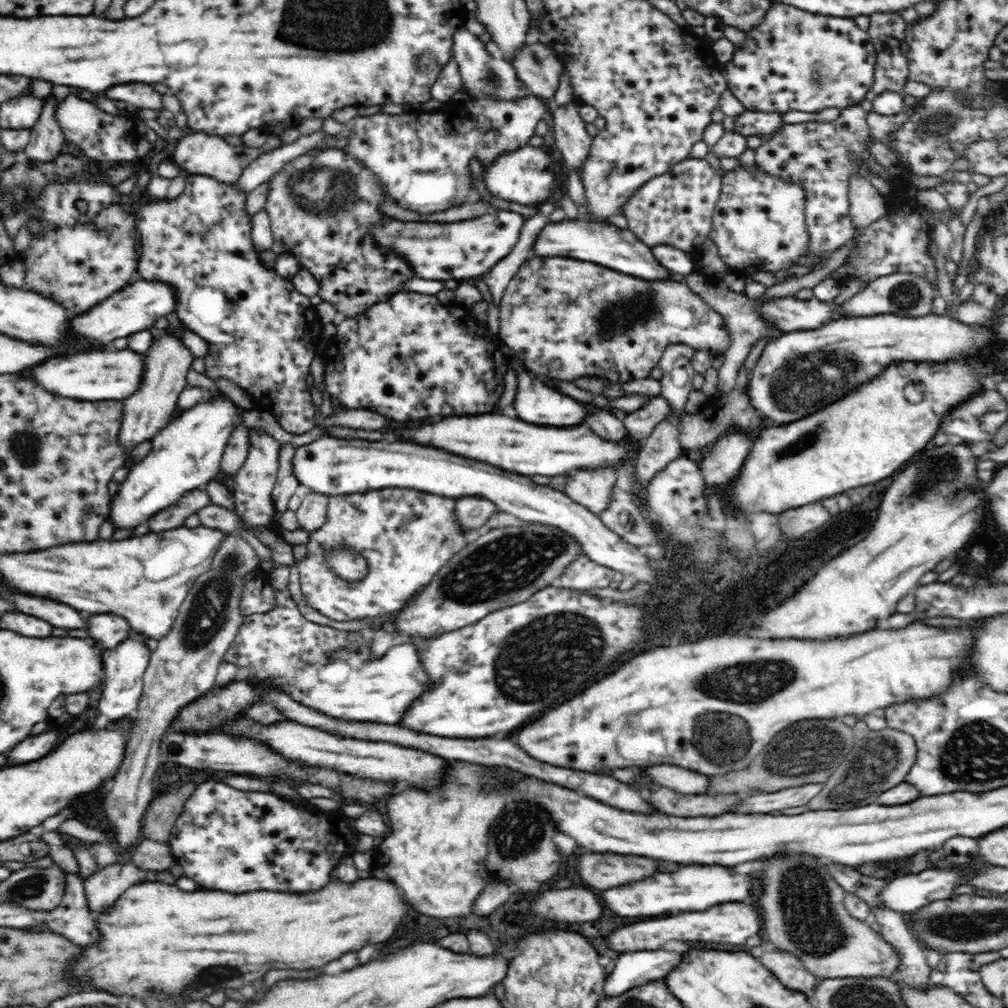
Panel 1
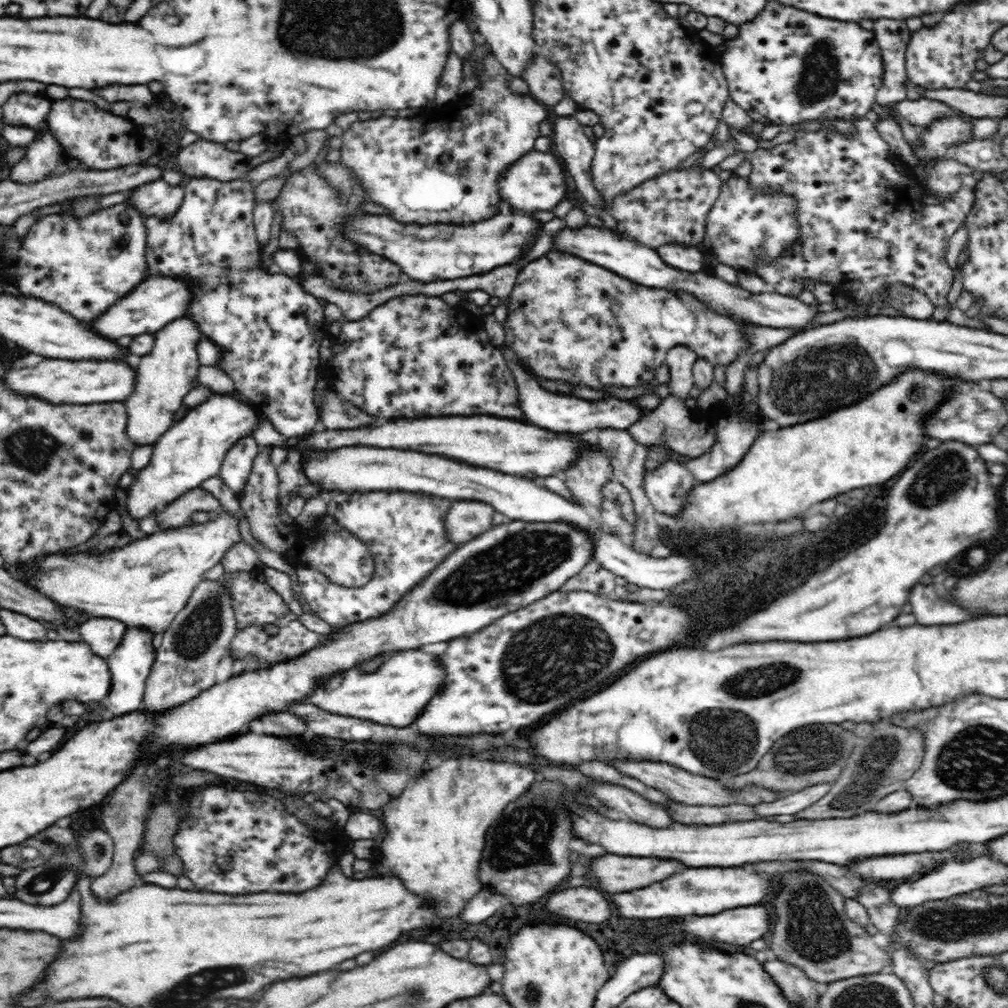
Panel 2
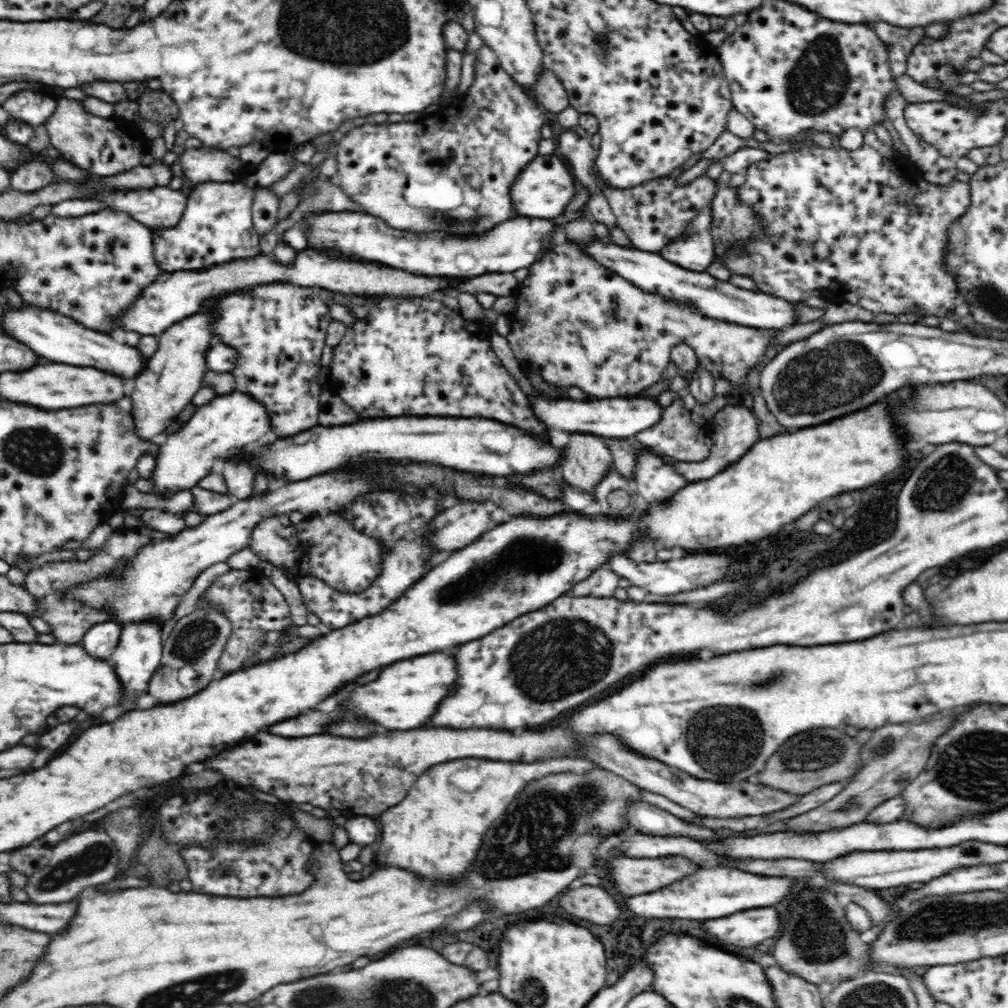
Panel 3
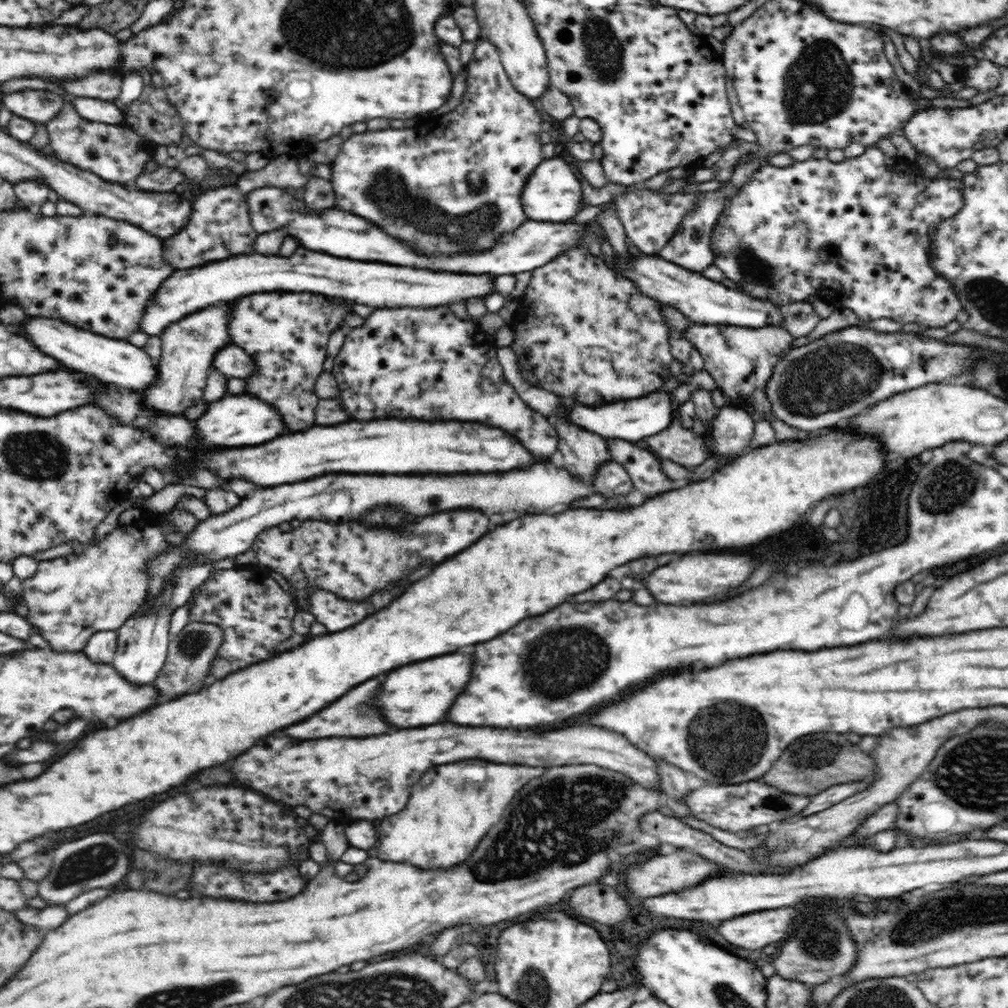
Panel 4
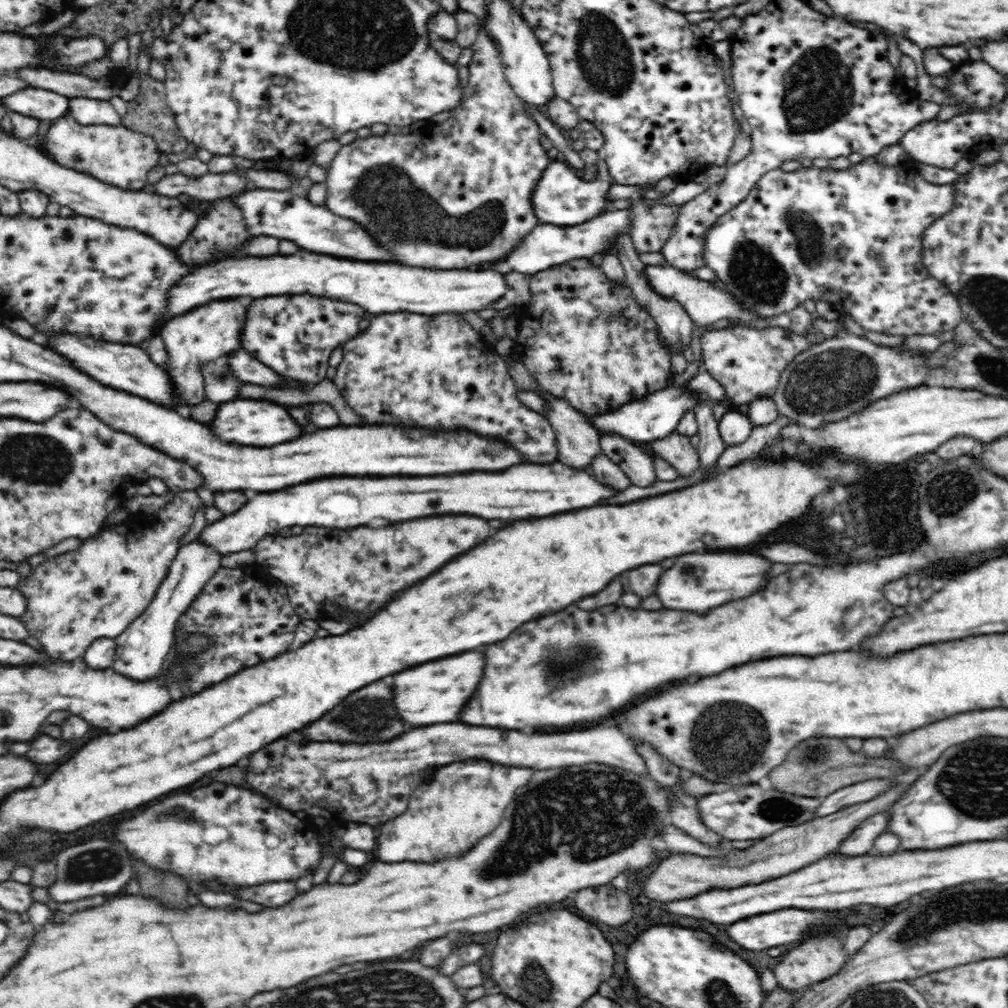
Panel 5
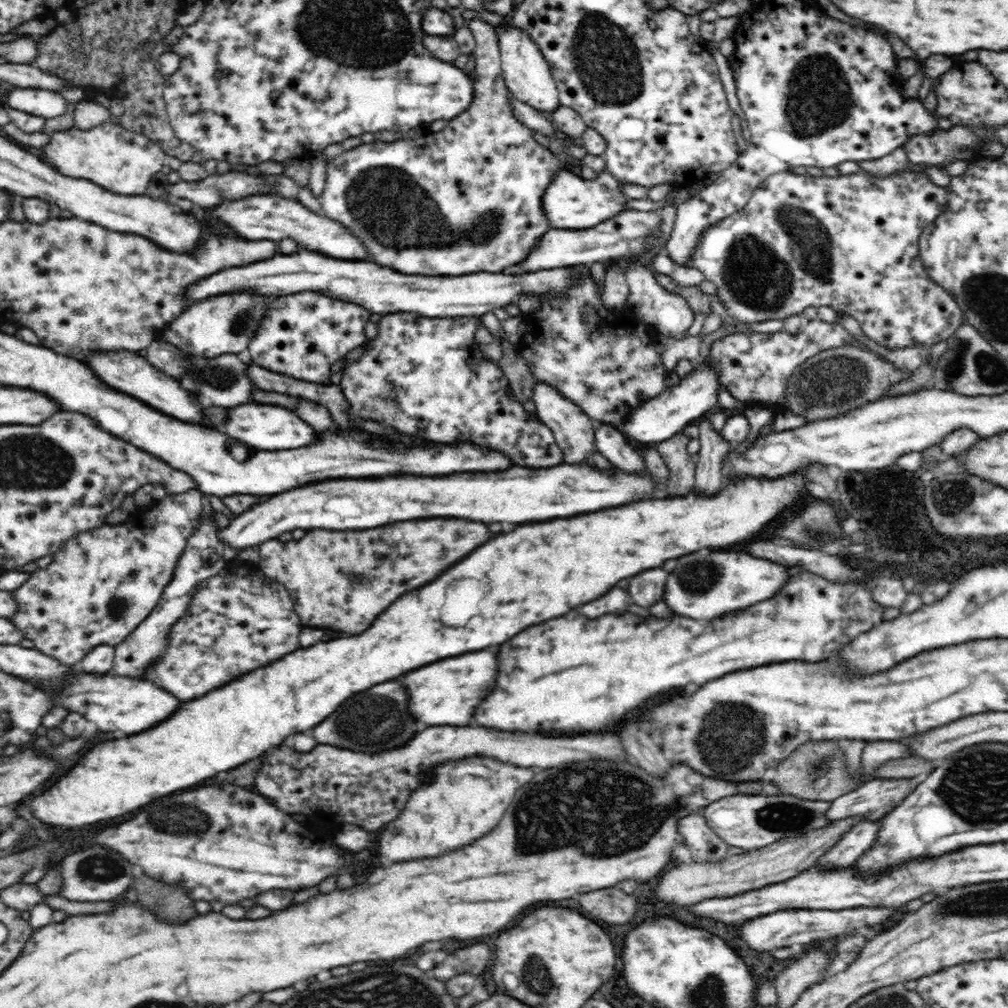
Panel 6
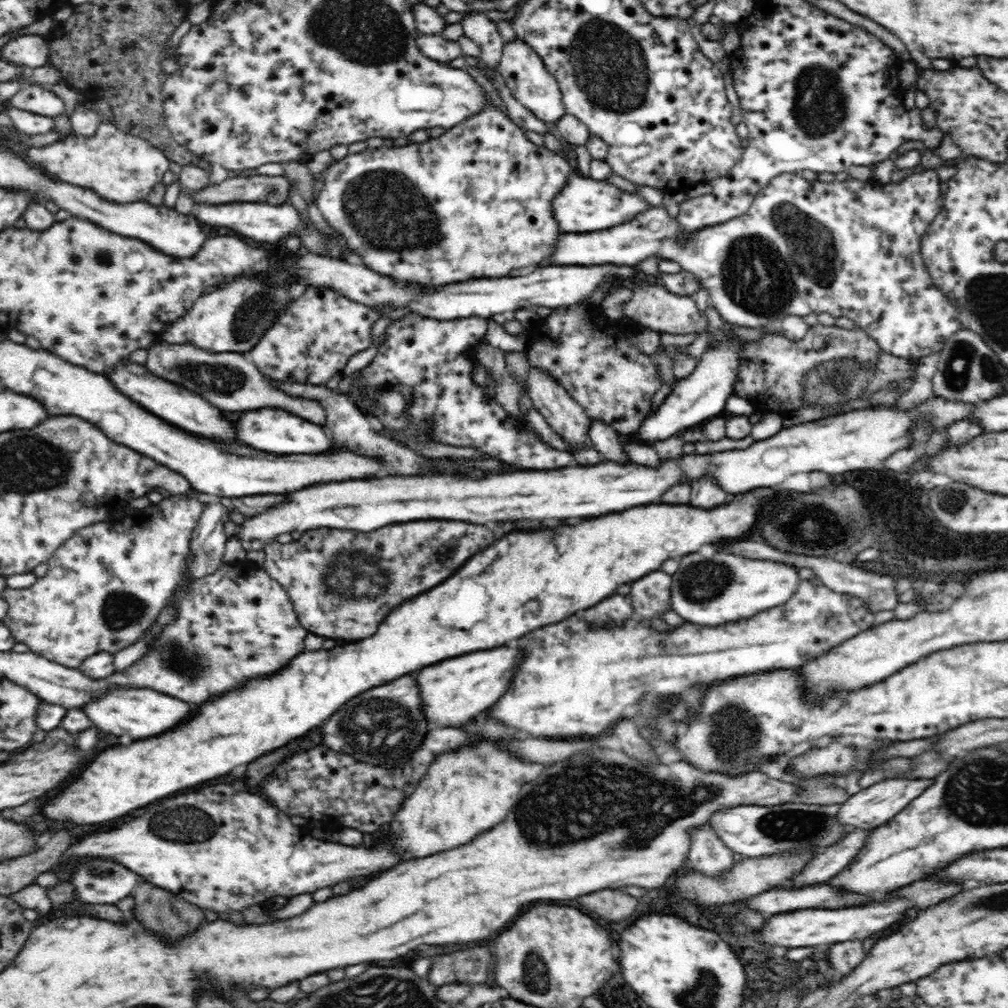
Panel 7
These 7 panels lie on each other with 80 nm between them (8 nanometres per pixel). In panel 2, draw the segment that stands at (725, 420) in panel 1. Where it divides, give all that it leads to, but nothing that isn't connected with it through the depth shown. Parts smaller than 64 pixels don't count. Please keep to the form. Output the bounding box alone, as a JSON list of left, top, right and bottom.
[628,395,724,458]

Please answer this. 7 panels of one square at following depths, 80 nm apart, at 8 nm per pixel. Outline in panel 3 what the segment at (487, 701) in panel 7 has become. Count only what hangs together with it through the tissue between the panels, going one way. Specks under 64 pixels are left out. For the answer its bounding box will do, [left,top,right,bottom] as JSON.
[336,654,456,730]

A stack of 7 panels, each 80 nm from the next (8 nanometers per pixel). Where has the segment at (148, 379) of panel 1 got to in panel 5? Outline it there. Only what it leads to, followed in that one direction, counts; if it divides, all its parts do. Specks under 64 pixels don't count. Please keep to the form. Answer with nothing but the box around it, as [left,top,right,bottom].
[157,298,252,407]

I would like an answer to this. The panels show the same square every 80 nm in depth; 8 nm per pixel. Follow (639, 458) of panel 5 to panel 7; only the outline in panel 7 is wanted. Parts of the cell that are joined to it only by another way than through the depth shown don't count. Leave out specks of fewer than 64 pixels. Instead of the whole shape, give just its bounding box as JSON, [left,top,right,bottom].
[589,419,632,464]

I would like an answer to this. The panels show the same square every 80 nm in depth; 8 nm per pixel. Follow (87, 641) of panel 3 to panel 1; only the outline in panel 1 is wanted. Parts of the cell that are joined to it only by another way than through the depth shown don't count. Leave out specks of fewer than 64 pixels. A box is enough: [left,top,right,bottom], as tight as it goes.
[85,612,132,651]

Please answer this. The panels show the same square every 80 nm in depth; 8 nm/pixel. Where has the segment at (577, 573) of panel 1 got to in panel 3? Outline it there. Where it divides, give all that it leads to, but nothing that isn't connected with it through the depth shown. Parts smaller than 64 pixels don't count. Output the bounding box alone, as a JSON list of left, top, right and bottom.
[570,565,618,598]

